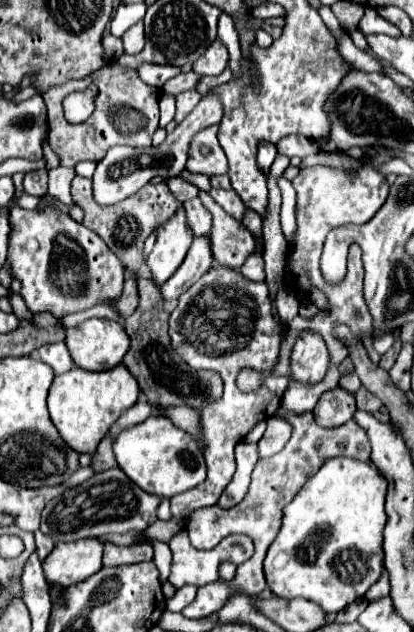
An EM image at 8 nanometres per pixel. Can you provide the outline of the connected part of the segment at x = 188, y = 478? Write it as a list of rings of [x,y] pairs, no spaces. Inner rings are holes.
[[[152,415],[148,417],[146,421],[138,423],[138,425],[132,425],[124,431],[120,431],[118,437],[114,437],[114,455],[116,455],[116,461],[118,461],[118,467],[138,485],[142,487],[144,491],[151,493],[152,495],[158,495],[158,497],[172,497],[172,495],[178,495],[178,493],[184,493],[188,489],[194,489],[198,487],[200,483],[206,481],[206,463],[204,463],[204,457],[202,457],[202,451],[196,443],[196,439],[192,439],[190,433],[186,431],[180,431],[176,425],[172,425],[168,419],[164,419],[162,415]]]

